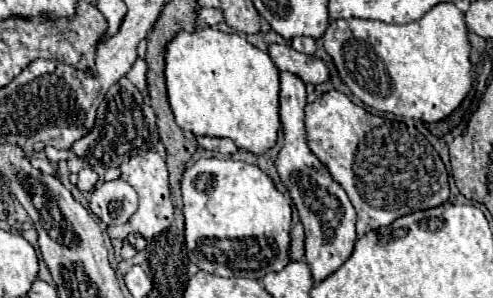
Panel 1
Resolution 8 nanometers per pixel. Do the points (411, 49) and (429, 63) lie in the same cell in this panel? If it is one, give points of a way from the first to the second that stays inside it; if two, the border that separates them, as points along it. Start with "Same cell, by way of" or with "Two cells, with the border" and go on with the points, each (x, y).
Same cell, by way of (427, 64)

